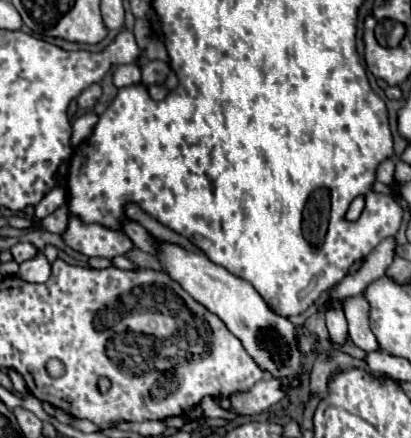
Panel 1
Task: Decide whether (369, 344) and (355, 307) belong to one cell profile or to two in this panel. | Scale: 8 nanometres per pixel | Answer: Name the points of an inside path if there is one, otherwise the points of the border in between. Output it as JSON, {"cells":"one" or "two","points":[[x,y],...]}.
{"cells":"one","points":[[363,326]]}

